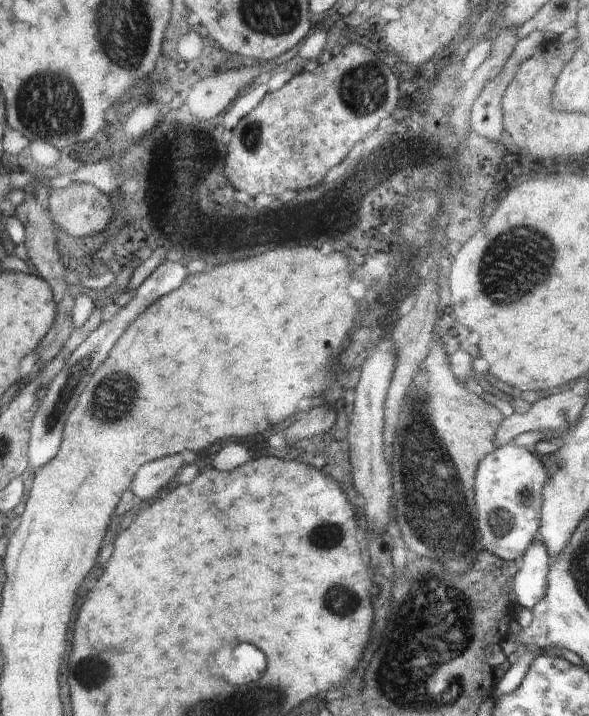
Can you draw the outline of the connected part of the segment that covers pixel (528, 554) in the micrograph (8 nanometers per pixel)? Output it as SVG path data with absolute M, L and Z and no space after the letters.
M540 539L526 549L522 555L522 568L513 578L512 590L516 594L517 605L532 610L544 598L550 557L547 546Z

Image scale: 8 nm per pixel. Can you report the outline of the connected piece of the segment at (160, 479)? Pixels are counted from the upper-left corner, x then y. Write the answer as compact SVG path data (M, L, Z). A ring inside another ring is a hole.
M180 454L148 462L136 472L134 482L132 482L132 492L138 498L150 498L160 488L167 486L180 468L182 468L182 456Z

